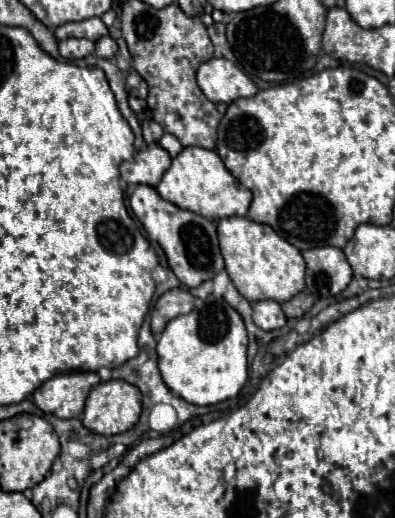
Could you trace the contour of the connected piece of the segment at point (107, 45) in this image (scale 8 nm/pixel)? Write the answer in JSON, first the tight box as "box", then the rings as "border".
{"box":[96,35,118,59],"border":[[[104,35],[104,37],[100,37],[98,41],[96,41],[96,57],[104,57],[104,59],[112,59],[114,55],[116,55],[116,51],[118,51],[118,45],[116,45],[116,41],[110,37],[110,35]]]}

